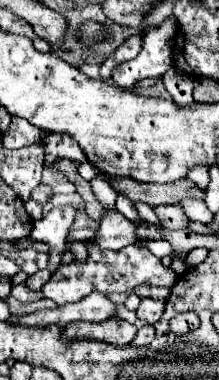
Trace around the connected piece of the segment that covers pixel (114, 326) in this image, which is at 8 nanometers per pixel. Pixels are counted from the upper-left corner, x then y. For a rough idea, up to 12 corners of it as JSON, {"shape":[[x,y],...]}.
{"shape":[[122,319],[74,321],[66,339],[96,339],[122,347],[138,329]]}

